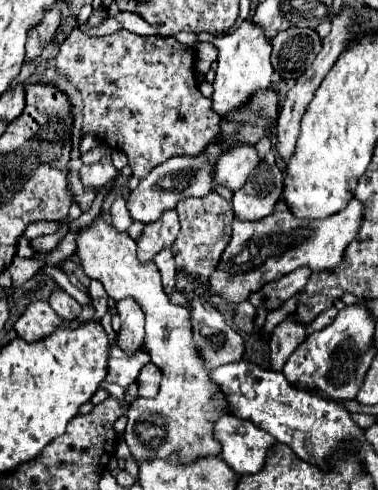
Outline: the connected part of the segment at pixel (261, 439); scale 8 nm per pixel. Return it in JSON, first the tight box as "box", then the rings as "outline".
{"box":[213,414,275,474],"outline":[[[223,414],[213,422],[213,438],[219,440],[219,444],[223,446],[223,460],[237,472],[237,474],[255,474],[261,470],[261,466],[265,464],[265,456],[271,450],[271,446],[275,444],[275,438],[259,428],[253,426],[253,422],[241,420],[233,414]]]}

